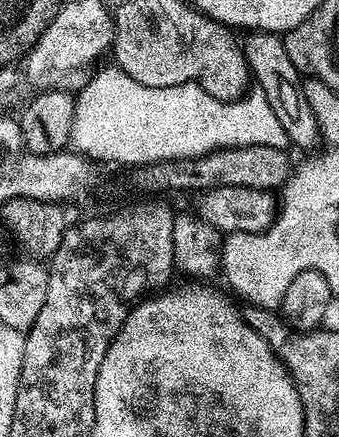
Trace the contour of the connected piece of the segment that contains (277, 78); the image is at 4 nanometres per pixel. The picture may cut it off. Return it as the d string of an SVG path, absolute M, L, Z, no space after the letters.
M253 32L244 39L243 49L245 59L249 65L249 73L255 79L255 86L262 90L275 112L276 119L283 124L283 129L293 146L297 145L305 152L313 152L318 149L321 142L319 124L315 124L315 114L311 112L311 104L307 104L307 96L303 96L301 87L303 76L291 64L291 56L287 56L287 48L284 41L275 34L263 34Z

